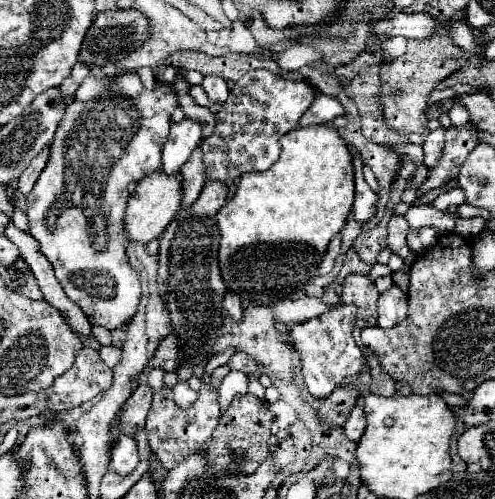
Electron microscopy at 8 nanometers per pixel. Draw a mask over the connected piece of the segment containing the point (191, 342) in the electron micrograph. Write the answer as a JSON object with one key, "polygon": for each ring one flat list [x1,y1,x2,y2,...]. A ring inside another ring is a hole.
{"polygon":[[206,181,198,201,182,209,160,235,158,291,166,301,166,311,178,339,180,367,174,373,180,381,188,381,194,375,194,365,208,363,208,359,214,355,212,343,218,341,218,329,222,327,222,299,226,295,226,287,218,267,220,231,216,213,226,203,226,197,226,185,218,181]]}

